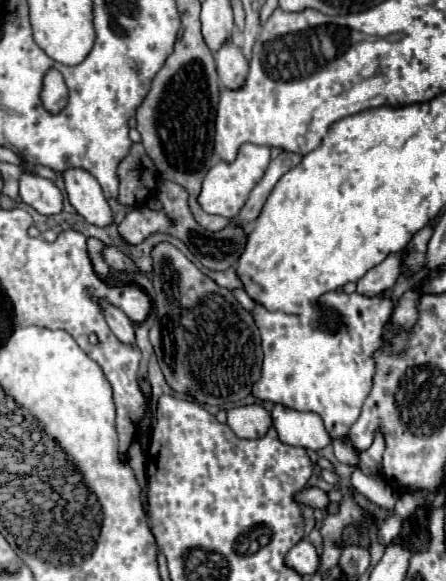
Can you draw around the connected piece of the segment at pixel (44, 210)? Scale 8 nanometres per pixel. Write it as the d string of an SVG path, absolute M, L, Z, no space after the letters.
M22 175L20 177L20 199L34 207L40 215L56 215L62 211L62 193L60 189L38 175Z

